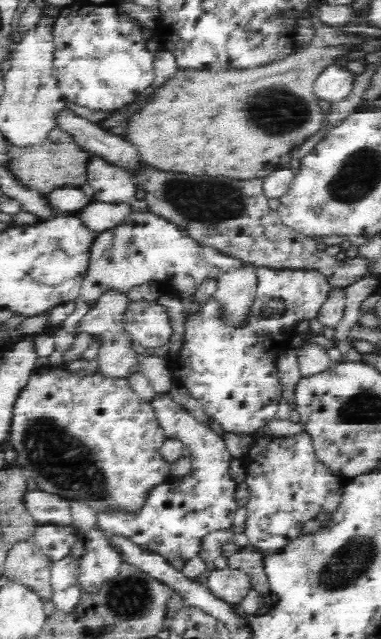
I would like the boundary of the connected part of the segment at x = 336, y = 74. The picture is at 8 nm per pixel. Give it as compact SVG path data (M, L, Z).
M332 63L327 66L314 81L313 91L322 100L330 103L344 100L352 90L354 77L346 69Z

